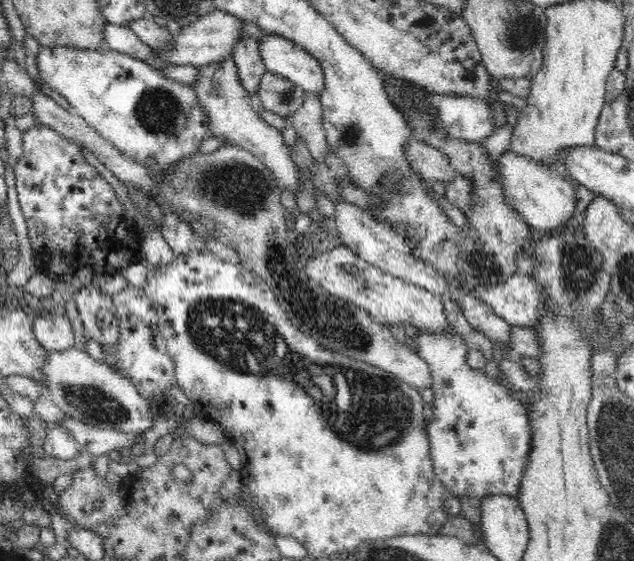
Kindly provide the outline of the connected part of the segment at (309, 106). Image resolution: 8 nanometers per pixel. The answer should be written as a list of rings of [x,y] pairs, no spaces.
[[[308,93],[301,108],[292,114],[289,121],[297,136],[307,143],[313,162],[323,160],[328,150],[322,114],[320,97]]]

